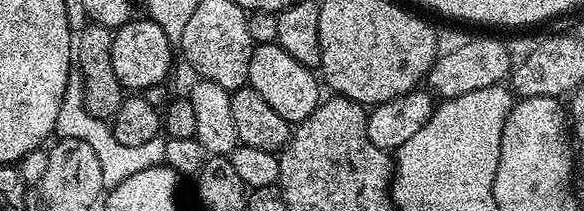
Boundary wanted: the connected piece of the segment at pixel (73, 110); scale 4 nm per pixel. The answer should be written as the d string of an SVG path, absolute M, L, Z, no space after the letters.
M72 73L67 78L65 97L61 101L61 113L57 113L54 134L60 139L76 139L85 141L85 145L93 145L93 153L97 153L97 161L101 161L101 177L104 188L116 187L125 177L137 173L141 169L158 167L164 162L167 139L157 134L151 141L140 146L121 145L114 136L112 128L106 122L85 109L85 93L83 92L83 76Z

